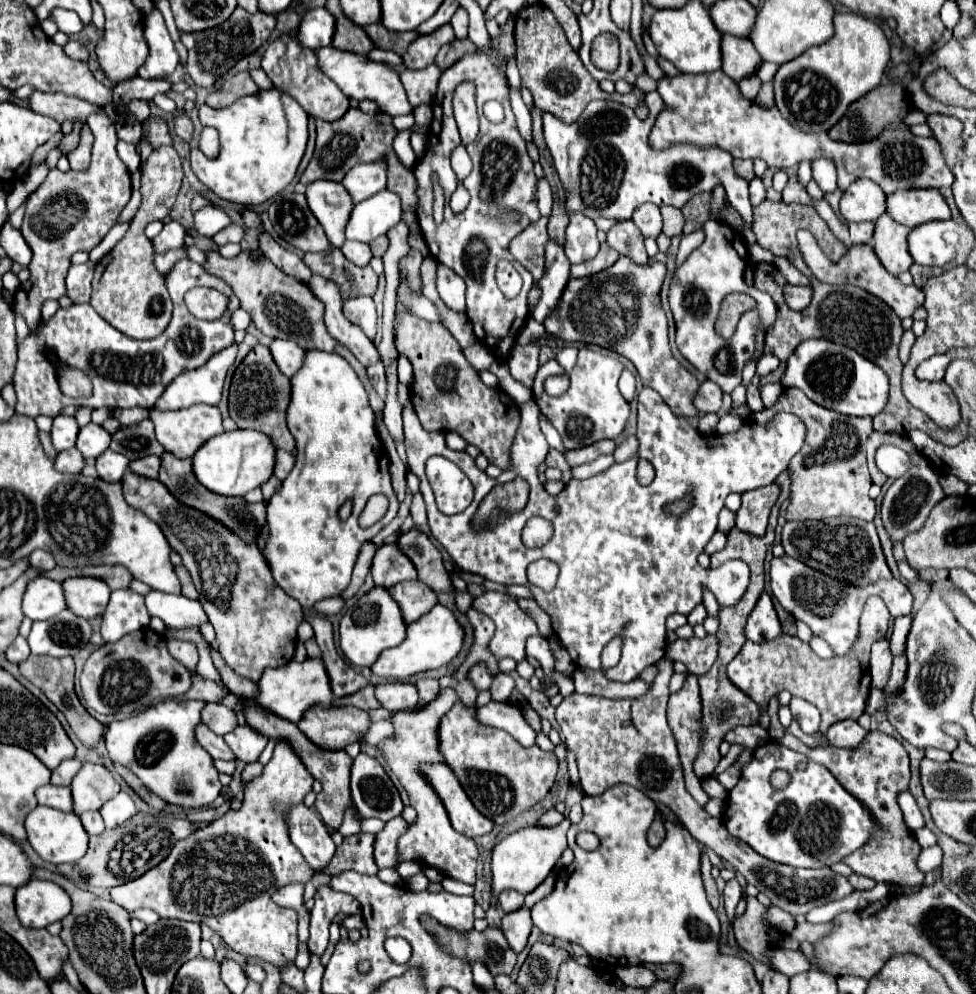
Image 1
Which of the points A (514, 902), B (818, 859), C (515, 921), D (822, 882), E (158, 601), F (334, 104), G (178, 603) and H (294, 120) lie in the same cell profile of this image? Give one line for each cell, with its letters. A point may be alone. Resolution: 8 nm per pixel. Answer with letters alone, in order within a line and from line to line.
A
B
C
D
E G
F
H

